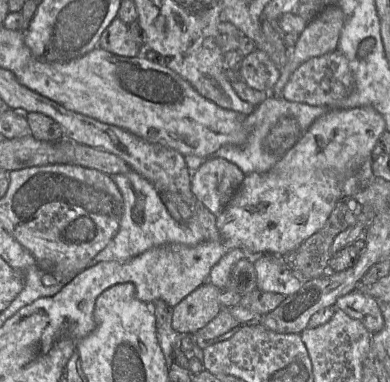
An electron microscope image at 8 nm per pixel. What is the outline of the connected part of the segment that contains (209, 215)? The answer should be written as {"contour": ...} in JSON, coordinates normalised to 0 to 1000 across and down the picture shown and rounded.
{"contour":[[[333,445],[331,450],[295,455],[285,463],[313,508],[318,552],[300,610],[279,639],[244,668],[236,696],[262,683],[323,683],[387,649],[426,639],[462,636],[482,644],[500,644],[523,631],[562,634],[567,628],[567,615],[554,594],[556,563],[533,550],[518,529],[508,524],[500,526],[497,539],[492,542],[492,565],[477,581],[462,584],[446,576],[433,560],[405,497],[356,453]]]}

